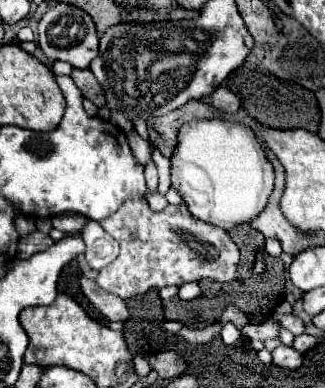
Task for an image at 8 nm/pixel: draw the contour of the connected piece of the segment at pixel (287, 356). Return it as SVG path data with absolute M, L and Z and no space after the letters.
M286 345L276 347L272 351L272 359L278 367L284 367L284 369L298 369L302 365L302 355L294 347L286 347Z

